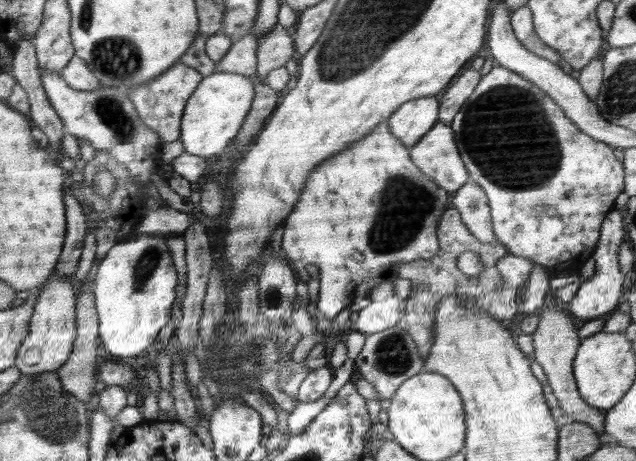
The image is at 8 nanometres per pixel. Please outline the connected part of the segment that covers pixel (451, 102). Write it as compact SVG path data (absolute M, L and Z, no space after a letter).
M470 68L460 74L454 84L448 86L447 92L442 94L439 98L441 106L439 123L451 123L456 117L456 114L462 109L462 106L465 104L464 102L474 93L480 80L480 71Z

